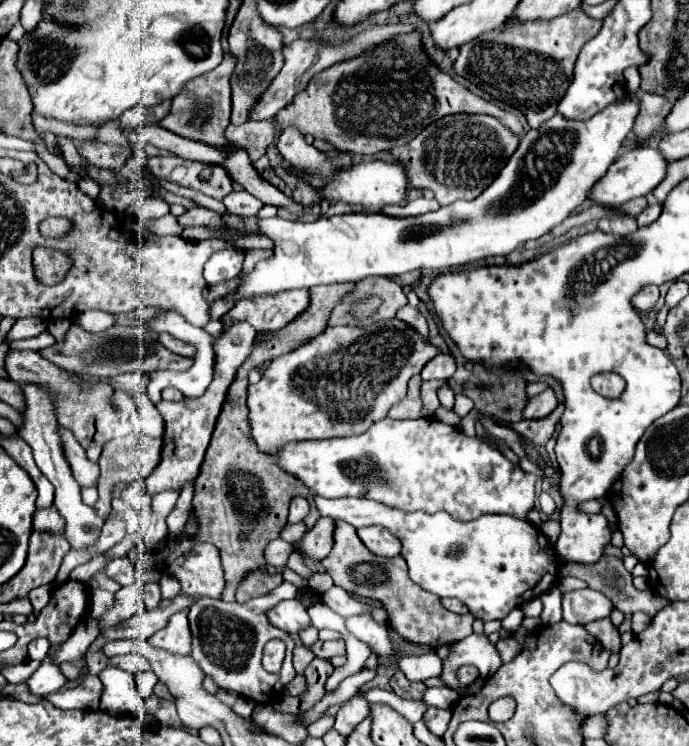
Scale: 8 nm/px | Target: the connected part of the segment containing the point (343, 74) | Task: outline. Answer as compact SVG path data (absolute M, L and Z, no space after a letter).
M407 33L399 35L393 41L389 41L385 47L377 47L375 51L369 51L367 55L361 55L357 59L337 63L335 67L329 67L321 75L313 77L309 87L299 93L291 105L287 105L283 111L279 111L275 117L265 119L265 121L247 121L241 125L229 123L225 129L225 139L237 145L243 145L249 151L251 161L257 161L269 143L287 127L299 129L301 135L311 133L317 139L327 139L331 141L337 149L341 151L351 151L351 153L379 153L383 149L393 149L397 145L409 143L413 137L417 137L429 123L451 115L451 113L483 113L497 117L507 129L511 129L515 135L523 135L523 125L515 115L509 111L489 103L487 99L473 95L469 89L465 89L461 83L451 79L447 73L439 71L423 53L421 41L417 33Z

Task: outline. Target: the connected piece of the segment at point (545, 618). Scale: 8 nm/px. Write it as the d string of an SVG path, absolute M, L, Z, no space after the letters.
M553 587L551 591L543 593L541 599L543 599L543 613L541 613L543 625L555 625L557 621L561 621L561 591Z

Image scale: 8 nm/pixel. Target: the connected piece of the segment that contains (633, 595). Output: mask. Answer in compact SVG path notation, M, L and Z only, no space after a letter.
M603 555L603 559L599 559L599 563L593 563L593 565L579 565L579 563L569 563L569 561L563 561L563 569L561 569L561 575L573 575L573 577L579 577L583 581L587 581L587 585L603 595L607 595L611 599L611 603L615 603L615 607L623 613L637 613L637 611L643 611L647 613L649 617L655 617L655 613L659 613L663 607L669 604L669 601L661 595L657 595L655 591L647 589L647 591L637 591L631 583L631 575L629 571L623 567L623 561L619 557L613 557L613 555Z

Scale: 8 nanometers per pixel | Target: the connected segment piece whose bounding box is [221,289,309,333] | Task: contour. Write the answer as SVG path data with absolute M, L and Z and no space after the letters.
M293 289L293 291L283 291L277 295L259 295L255 299L243 299L239 303L235 303L235 307L231 311L227 311L221 317L221 323L235 323L235 319L239 321L247 321L257 333L265 333L265 331L275 331L285 327L287 323L291 323L299 313L303 313L309 305L309 295L307 289Z

